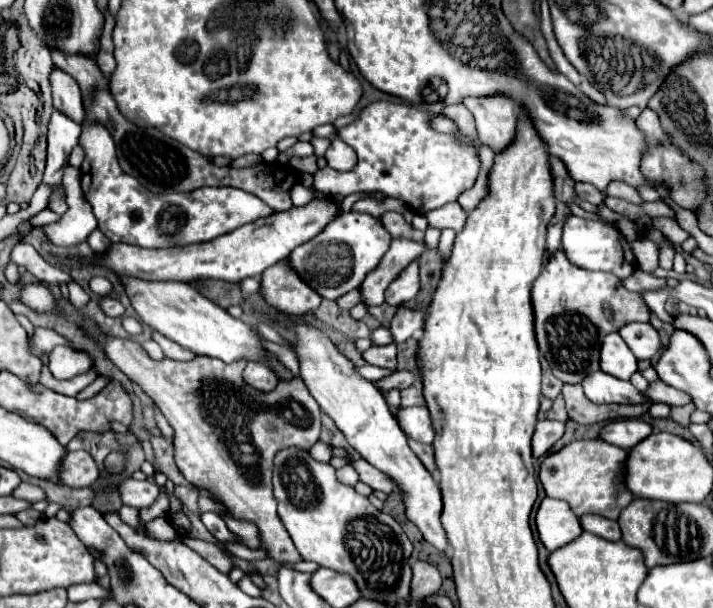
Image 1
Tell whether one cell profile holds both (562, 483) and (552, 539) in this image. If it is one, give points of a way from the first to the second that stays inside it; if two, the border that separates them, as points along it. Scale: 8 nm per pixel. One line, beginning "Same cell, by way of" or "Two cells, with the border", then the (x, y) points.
Two cells, with the border (546, 497), (567, 501), (567, 504), (570, 504), (571, 510), (578, 517), (580, 517)

